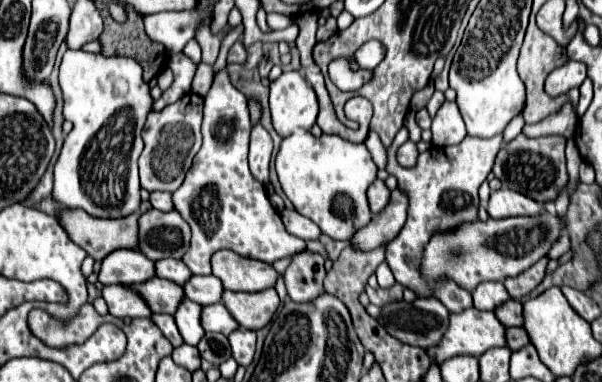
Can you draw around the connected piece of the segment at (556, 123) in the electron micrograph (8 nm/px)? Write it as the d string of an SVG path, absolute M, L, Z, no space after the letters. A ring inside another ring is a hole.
M568 100L566 104L562 104L562 108L550 116L546 116L544 120L536 122L536 124L526 124L524 126L524 134L526 136L546 136L546 134L562 134L564 138L572 138L574 130L576 130L578 118L574 114L572 102Z

